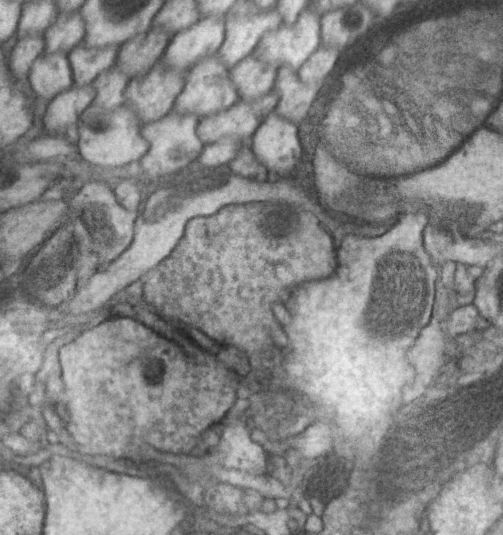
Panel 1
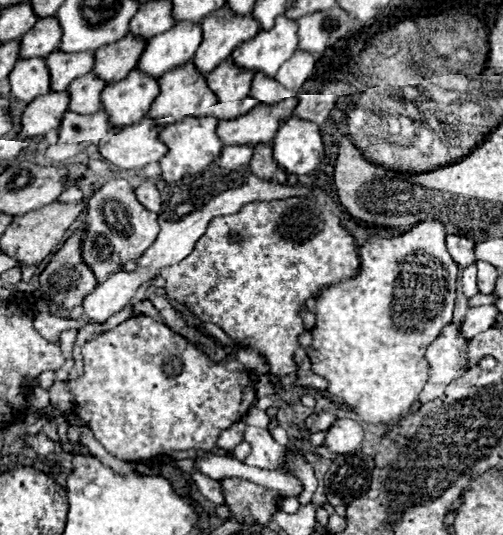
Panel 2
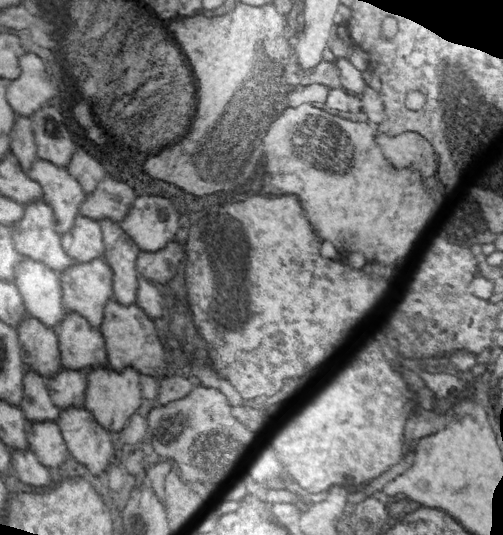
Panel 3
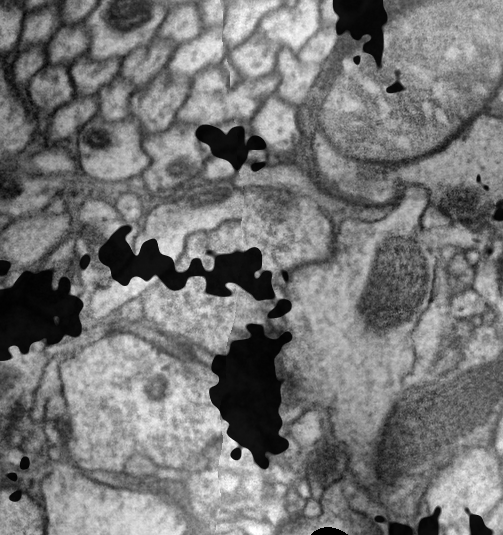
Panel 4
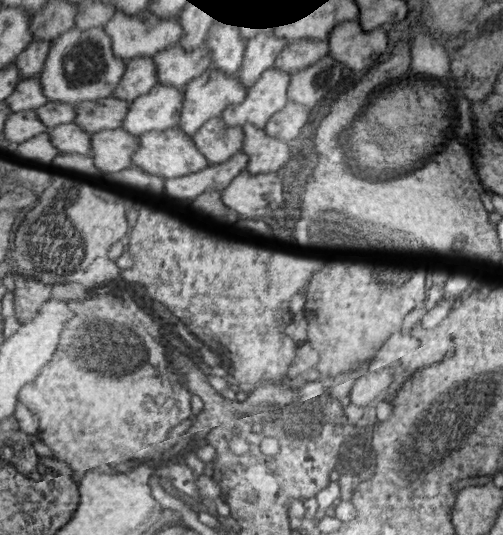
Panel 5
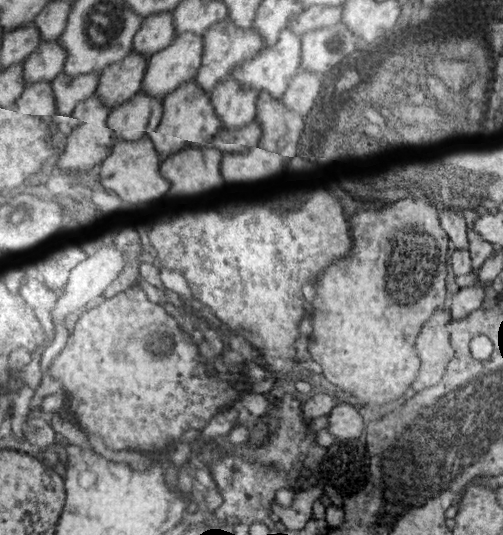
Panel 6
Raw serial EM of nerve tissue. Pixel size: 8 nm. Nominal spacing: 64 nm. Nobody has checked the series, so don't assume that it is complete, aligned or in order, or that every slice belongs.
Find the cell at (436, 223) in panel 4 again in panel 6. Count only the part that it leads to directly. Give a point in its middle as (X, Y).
(453, 225)

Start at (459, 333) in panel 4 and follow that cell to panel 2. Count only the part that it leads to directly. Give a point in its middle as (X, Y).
(447, 356)

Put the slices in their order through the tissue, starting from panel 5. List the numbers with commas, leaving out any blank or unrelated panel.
5, 3, 6, 2, 1, 4

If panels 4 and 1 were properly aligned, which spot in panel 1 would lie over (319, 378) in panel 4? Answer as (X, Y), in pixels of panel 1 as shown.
(320, 393)

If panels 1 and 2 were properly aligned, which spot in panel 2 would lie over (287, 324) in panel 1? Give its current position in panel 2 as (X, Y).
(308, 323)

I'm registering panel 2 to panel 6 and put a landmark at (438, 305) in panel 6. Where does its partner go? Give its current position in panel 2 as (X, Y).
(445, 325)

